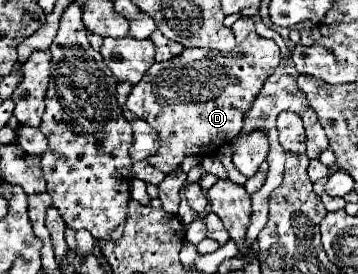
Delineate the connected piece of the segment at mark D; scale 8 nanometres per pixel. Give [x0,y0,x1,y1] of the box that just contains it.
[127,18,279,174]

